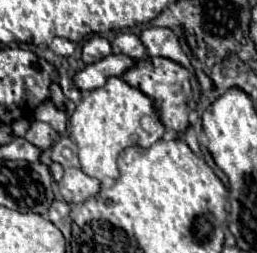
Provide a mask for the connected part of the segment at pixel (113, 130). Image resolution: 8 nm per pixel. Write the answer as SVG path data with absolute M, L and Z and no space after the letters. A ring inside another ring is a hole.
M109 77L109 81L93 91L83 91L81 103L75 107L69 119L69 137L77 143L81 169L99 181L115 181L119 177L117 157L127 147L151 147L161 139L165 127L157 121L153 101L145 97L139 89L127 85L121 77ZM143 117L153 119L151 131L143 127Z

